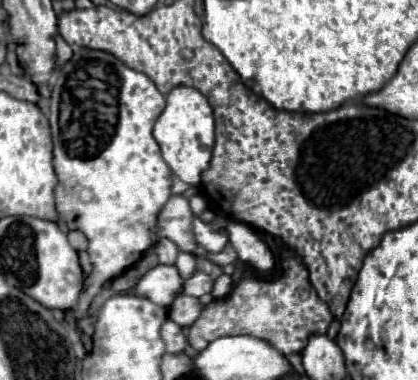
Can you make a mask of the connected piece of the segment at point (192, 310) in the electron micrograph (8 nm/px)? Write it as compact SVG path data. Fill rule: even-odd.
M181 294L169 306L169 318L179 326L191 326L201 314L201 302L195 296Z

